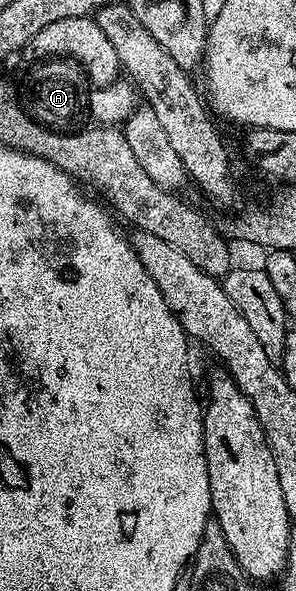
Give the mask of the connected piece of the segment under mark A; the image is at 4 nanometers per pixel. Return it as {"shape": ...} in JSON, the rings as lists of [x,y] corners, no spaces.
{"shape":[[[56,56],[51,60],[40,61],[44,62],[38,63],[25,76],[24,91],[22,89],[19,91],[18,97],[23,108],[35,122],[42,124],[48,130],[75,131],[81,125],[80,117],[85,117],[88,108],[88,95],[90,93],[89,71],[87,74],[80,67],[83,65],[72,56]]]}

